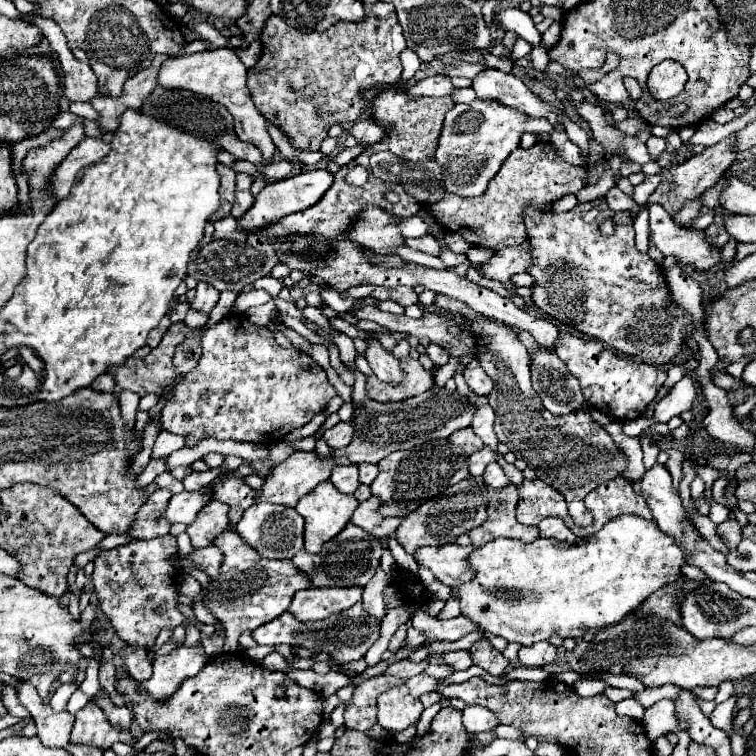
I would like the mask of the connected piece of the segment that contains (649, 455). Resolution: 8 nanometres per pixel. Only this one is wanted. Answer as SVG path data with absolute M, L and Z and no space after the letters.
M640 435L640 445L642 445L642 451L644 451L644 465L646 465L646 469L650 469L656 463L656 457L660 453L658 439L652 439L648 435Z

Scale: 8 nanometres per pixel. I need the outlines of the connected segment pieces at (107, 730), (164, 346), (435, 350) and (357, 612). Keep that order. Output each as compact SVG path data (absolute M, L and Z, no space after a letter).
M88 703L84 709L76 713L76 723L70 735L72 745L92 745L102 751L110 749L116 741L124 741L128 745L134 745L134 739L128 731L118 731L114 729L102 709L96 703Z
M226 315L216 325L200 329L202 357L188 375L178 375L172 363L174 349L192 335L186 323L174 323L160 345L144 359L128 357L126 363L108 369L116 385L138 395L170 395L160 411L160 431L176 433L194 447L204 439L232 439L272 447L286 433L306 425L326 403L336 397L326 371L306 353L286 349L274 341L268 327L258 327L246 315Z
M430 343L430 345L426 347L426 351L428 351L428 357L432 359L432 363L434 363L434 365L446 365L446 363L448 363L448 359L450 359L450 355L446 353L446 349L442 349L440 345Z
M356 603L354 607L330 615L324 621L310 621L310 623L300 623L294 619L290 613L282 613L278 619L262 625L262 629L252 631L254 641L258 645L276 645L276 643L288 643L288 645L304 645L306 649L316 649L316 651L326 651L332 655L336 663L344 661L356 661L366 655L366 651L372 647L372 643L380 637L378 623L372 621L370 617L364 615L362 603Z

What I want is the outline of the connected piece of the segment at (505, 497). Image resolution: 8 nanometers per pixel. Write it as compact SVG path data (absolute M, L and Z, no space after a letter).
M514 485L500 489L490 501L488 519L480 527L474 527L468 531L472 545L480 547L498 537L518 539L524 543L534 541L538 537L538 527L526 527L516 521L516 515L514 515L516 503L518 503L518 493Z

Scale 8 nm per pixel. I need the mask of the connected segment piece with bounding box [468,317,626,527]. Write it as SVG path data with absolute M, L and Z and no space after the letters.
M490 317L484 321L470 321L468 325L470 331L474 331L474 337L482 337L482 341L486 341L486 349L482 349L482 357L476 361L494 381L494 393L488 395L488 401L496 411L494 433L498 441L508 445L516 459L526 461L528 467L536 467L538 479L558 489L566 497L574 523L578 527L588 527L592 523L592 513L584 507L582 499L600 483L606 483L622 473L626 467L624 455L620 449L616 449L612 437L586 413L556 417L544 409L530 383L530 361L526 347L518 341L518 333L510 325Z

